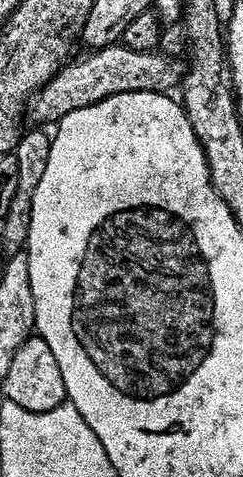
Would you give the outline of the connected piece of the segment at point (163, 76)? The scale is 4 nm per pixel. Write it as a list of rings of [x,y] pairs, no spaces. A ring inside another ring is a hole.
[[[114,45],[112,47],[98,47],[85,54],[89,55],[83,56],[82,59],[75,60],[76,58],[74,58],[72,61],[66,62],[65,66],[51,77],[51,81],[44,83],[40,91],[34,94],[31,100],[31,115],[34,115],[41,122],[38,124],[56,124],[67,113],[71,113],[75,109],[83,109],[87,105],[95,105],[115,93],[139,93],[140,91],[172,92],[178,86],[179,80],[183,75],[180,66],[177,68],[173,63],[165,63],[164,57],[157,51],[136,51],[135,49]]]

